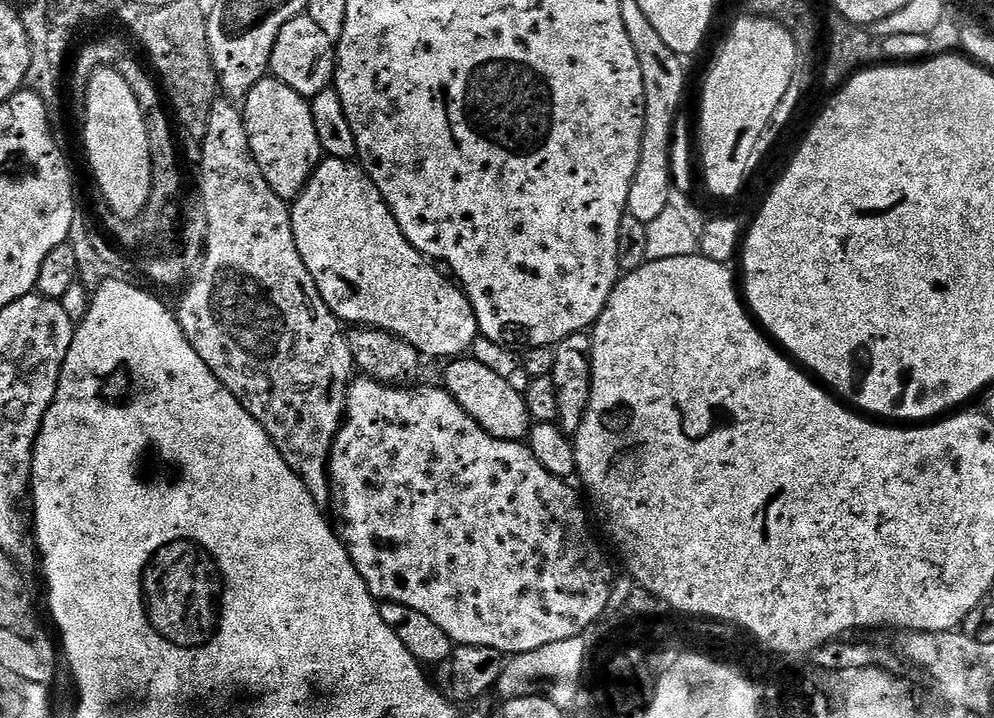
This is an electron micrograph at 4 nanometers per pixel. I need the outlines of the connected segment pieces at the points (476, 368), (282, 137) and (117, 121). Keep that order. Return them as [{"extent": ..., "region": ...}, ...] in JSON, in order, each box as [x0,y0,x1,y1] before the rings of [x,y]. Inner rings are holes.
[{"extent":[442,358,530,441],"region":[[[452,358],[445,363],[448,365],[444,368],[442,387],[452,395],[454,402],[458,402],[458,406],[462,406],[462,410],[466,410],[466,414],[470,414],[470,418],[474,418],[474,422],[478,422],[478,426],[482,426],[482,430],[494,438],[523,441],[530,427],[523,391],[519,387],[516,389],[506,377],[499,376],[490,365],[468,359]]]},{"extent":[242,78,322,202],"region":[[[265,78],[252,87],[243,101],[242,111],[252,156],[258,162],[270,190],[274,190],[274,194],[285,202],[295,201],[322,159],[311,103],[282,81]]]},{"extent":[82,68,154,219],"region":[[[100,68],[93,74],[85,98],[82,127],[84,127],[84,148],[88,151],[88,164],[96,175],[96,184],[100,187],[105,202],[109,204],[107,207],[110,212],[124,219],[139,217],[140,212],[154,196],[151,190],[150,143],[143,112],[138,106],[134,91],[123,80],[122,74],[115,69]]]}]

